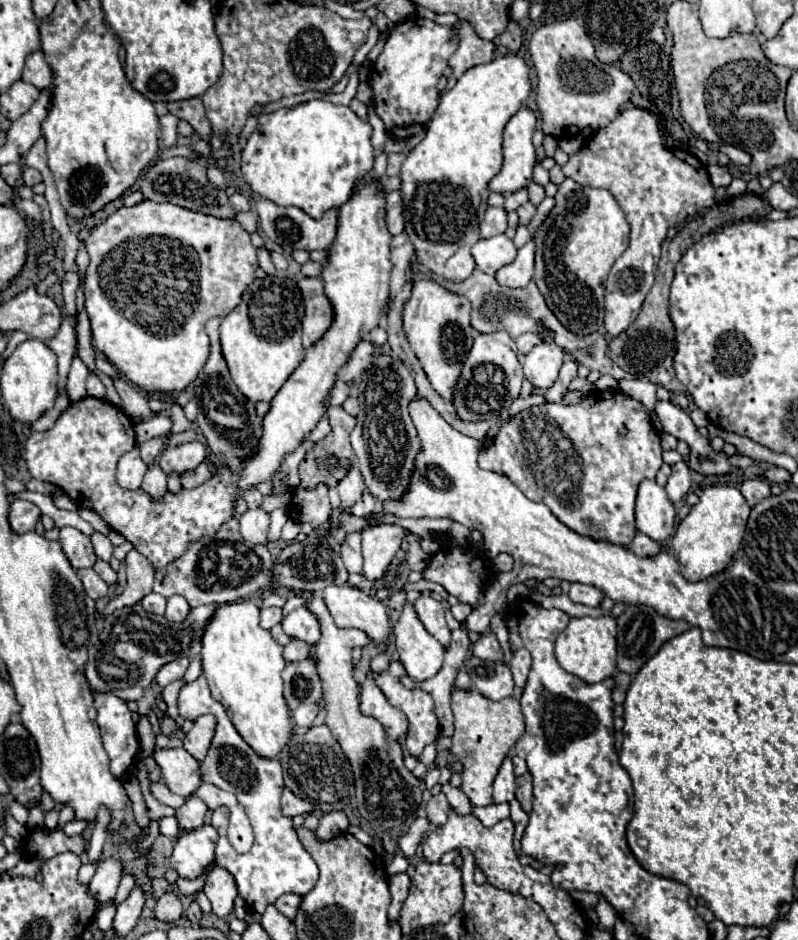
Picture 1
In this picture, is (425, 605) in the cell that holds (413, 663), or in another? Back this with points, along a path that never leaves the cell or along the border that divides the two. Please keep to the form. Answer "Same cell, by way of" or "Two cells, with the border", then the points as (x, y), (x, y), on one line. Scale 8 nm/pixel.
Two cells, with the border (413, 604), (415, 614), (418, 615), (418, 619), (424, 624), (426, 631), (432, 637), (435, 637), (445, 647), (445, 650)

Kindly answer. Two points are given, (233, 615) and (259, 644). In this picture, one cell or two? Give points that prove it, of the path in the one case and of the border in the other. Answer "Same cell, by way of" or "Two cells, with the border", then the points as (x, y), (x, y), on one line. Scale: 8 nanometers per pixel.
Same cell, by way of (247, 631)

